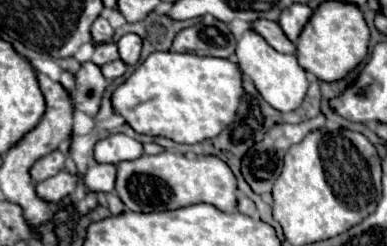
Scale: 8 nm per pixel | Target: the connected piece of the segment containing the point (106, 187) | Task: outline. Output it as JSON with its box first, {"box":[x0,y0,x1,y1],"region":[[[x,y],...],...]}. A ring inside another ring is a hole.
{"box":[85,164,117,192],"region":[[[91,164],[85,174],[85,186],[93,192],[111,192],[115,186],[117,168],[113,164]]]}

